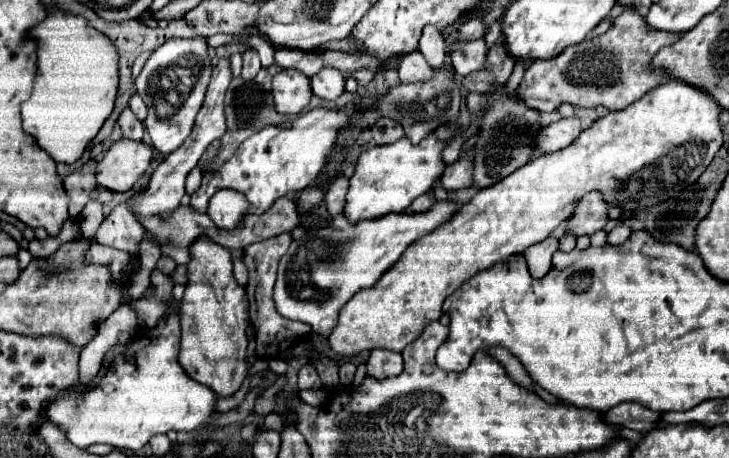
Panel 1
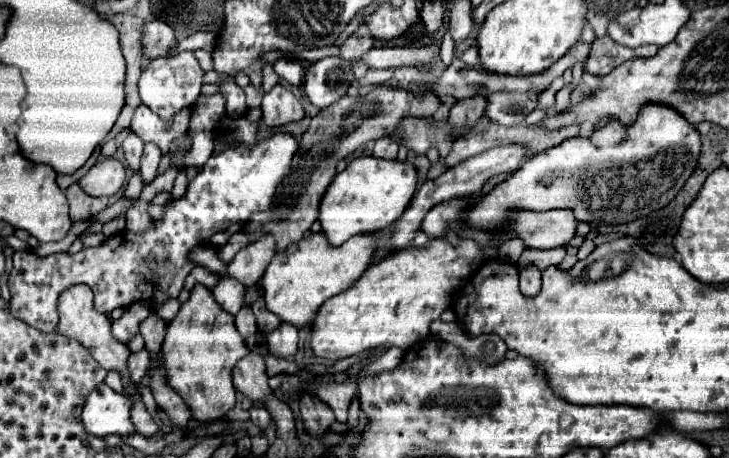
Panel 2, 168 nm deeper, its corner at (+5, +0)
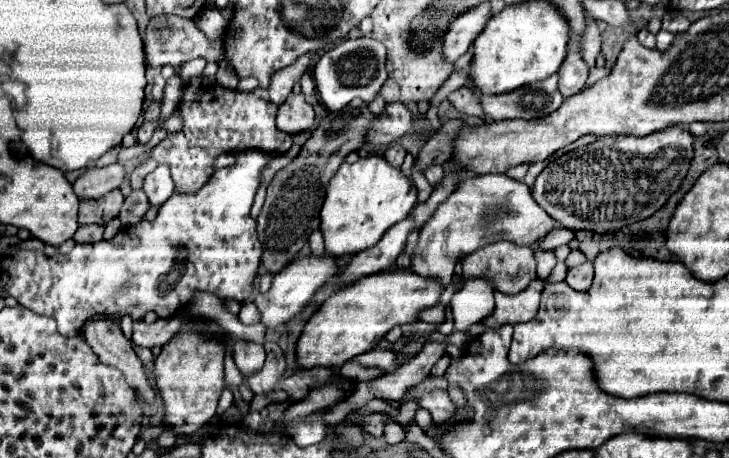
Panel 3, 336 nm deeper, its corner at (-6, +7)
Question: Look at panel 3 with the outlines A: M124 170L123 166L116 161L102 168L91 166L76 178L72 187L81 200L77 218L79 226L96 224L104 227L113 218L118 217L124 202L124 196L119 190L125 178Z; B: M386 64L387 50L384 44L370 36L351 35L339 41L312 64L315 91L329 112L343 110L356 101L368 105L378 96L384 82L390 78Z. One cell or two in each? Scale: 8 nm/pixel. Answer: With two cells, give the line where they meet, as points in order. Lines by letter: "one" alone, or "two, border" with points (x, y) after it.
A: two, border (118, 189), (112, 189), (97, 199), (81, 200)
B: one

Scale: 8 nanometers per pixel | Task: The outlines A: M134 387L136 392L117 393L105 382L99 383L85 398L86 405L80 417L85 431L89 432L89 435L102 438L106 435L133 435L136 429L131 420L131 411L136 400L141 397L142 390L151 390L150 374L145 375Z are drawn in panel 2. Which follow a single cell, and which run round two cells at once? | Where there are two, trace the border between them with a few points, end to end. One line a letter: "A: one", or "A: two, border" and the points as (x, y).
A: one

